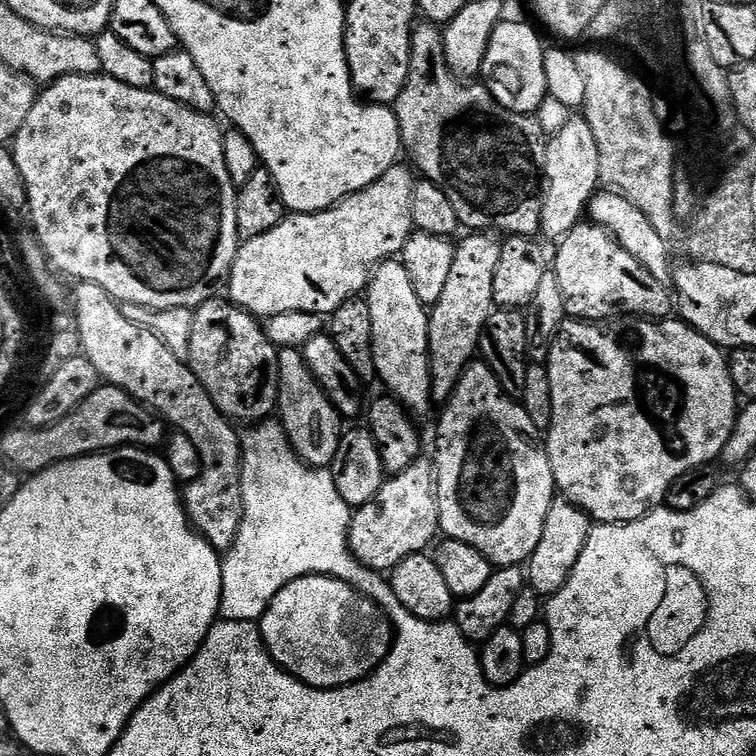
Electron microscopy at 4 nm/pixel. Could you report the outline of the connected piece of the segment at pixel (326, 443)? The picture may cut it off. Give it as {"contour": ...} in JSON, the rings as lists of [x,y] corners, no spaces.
{"contour":[[[279,349],[278,378],[280,379],[278,420],[284,425],[284,432],[292,444],[292,449],[300,455],[300,459],[308,467],[328,468],[338,450],[338,442],[342,435],[340,413],[328,401],[327,394],[321,390],[320,383],[314,378],[301,349]]]}

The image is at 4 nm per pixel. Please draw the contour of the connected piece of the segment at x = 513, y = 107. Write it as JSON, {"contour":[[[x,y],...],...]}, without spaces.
{"contour":[[[519,19],[504,20],[496,27],[490,38],[490,46],[486,50],[482,82],[490,90],[490,94],[506,110],[517,117],[527,112],[536,114],[548,96],[544,54],[546,44],[528,24],[520,24]]]}

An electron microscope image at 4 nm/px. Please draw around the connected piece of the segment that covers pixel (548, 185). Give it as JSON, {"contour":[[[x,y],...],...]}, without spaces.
{"contour":[[[569,118],[557,133],[550,136],[548,142],[544,156],[542,152],[544,209],[540,227],[543,235],[548,235],[553,242],[559,242],[575,224],[581,223],[588,203],[598,191],[598,142],[594,142],[594,130],[590,130],[587,120],[583,118]]]}

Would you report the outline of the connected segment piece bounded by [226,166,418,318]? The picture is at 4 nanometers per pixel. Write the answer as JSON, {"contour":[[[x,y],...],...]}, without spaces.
{"contour":[[[397,166],[386,170],[378,182],[344,197],[333,208],[285,215],[284,221],[274,226],[274,230],[243,241],[226,281],[227,299],[257,318],[286,314],[290,310],[306,310],[328,318],[338,310],[338,306],[359,297],[367,289],[373,270],[383,260],[399,257],[412,237],[412,203],[418,180],[413,169],[408,168]]]}

